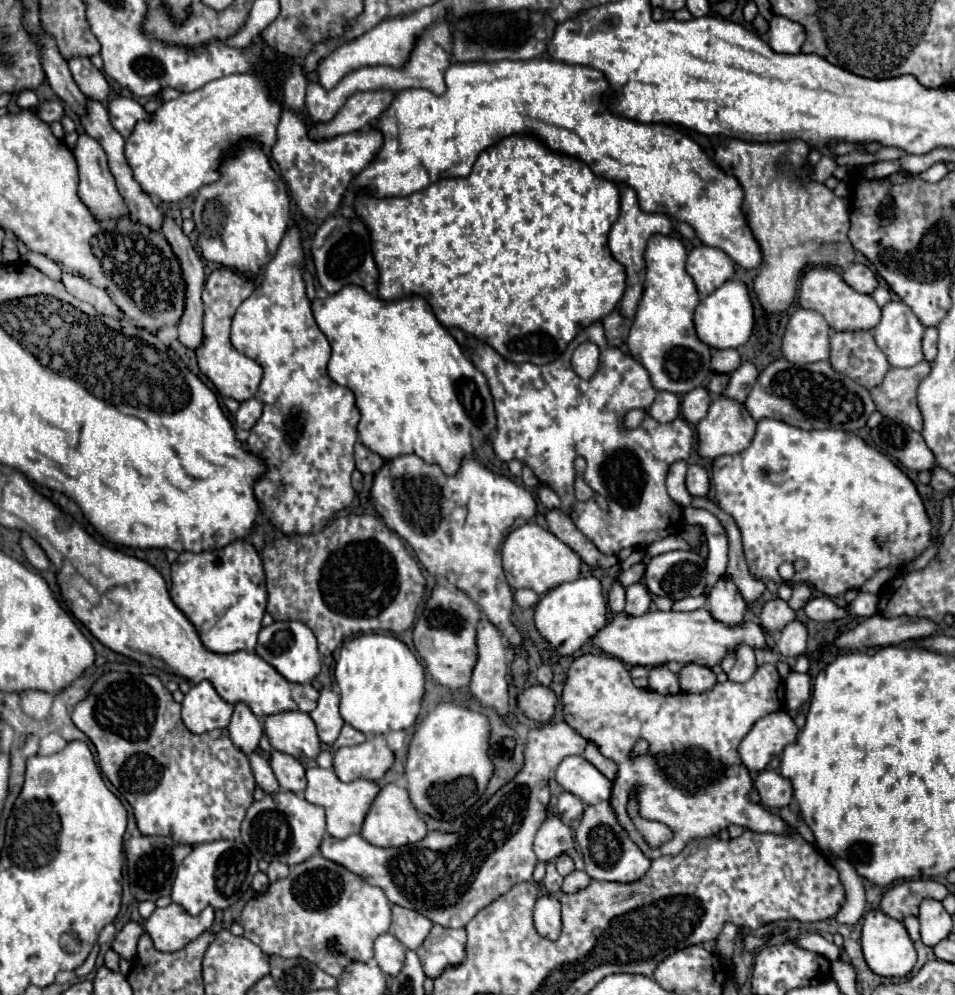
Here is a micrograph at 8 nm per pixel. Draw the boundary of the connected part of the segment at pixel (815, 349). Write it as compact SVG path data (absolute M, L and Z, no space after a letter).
M798 308L786 326L782 338L782 352L792 364L808 364L828 360L830 354L830 326L824 316L814 310Z

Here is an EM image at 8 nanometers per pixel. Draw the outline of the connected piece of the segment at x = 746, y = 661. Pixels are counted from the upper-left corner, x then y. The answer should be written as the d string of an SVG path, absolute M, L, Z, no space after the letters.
M740 644L736 652L736 664L728 672L728 678L734 682L746 682L754 672L756 672L756 658L754 658L754 648L748 644Z

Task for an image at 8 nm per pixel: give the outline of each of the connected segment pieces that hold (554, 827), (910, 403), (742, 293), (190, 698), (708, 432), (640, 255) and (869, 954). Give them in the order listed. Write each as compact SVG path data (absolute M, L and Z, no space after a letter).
M548 814L546 820L542 822L534 840L534 852L542 862L550 862L560 854L568 854L570 858L576 858L572 830L562 824L558 814Z
M922 360L912 368L890 368L884 382L870 390L876 410L886 418L898 418L914 430L922 430L922 414L916 402L918 384L930 374L930 362Z
M728 280L706 296L694 312L694 326L698 338L712 348L738 348L746 344L754 328L754 310L746 284L740 280Z
M208 680L192 686L182 702L182 720L194 734L226 728L232 712L234 706L222 700Z
M720 396L710 404L710 410L704 420L698 422L696 426L698 432L698 452L700 456L714 460L724 454L734 454L742 452L742 448L750 446L750 440L754 438L756 432L756 420L750 416L750 412L744 408L742 402L736 402L728 396Z
M620 184L620 192L622 192L622 200L620 200L620 218L614 222L614 226L610 228L610 236L608 236L608 246L612 250L612 256L624 264L626 268L626 294L622 296L622 302L620 302L620 310L622 310L622 316L628 316L632 318L634 312L636 312L636 304L642 296L642 284L644 284L644 248L646 248L646 240L654 234L664 234L668 236L672 232L672 218L668 214L648 214L644 210L638 208L638 200L636 200L636 192L626 186L626 184Z
M870 910L864 916L861 946L866 964L870 966L870 970L874 974L878 974L882 978L904 978L916 966L916 948L914 948L914 942L910 940L910 936L908 936L904 924L886 916L882 910Z

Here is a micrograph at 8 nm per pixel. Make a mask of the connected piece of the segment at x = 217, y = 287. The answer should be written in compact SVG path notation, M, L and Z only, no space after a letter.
M216 268L206 284L204 284L204 292L202 292L202 302L204 302L204 340L196 350L196 358L198 358L198 366L200 372L208 376L208 380L212 380L212 384L216 386L216 390L222 396L234 398L238 402L244 402L248 398L254 398L258 384L262 380L262 368L258 362L242 356L232 344L230 344L230 322L232 316L238 308L238 304L242 304L242 300L246 300L246 296L250 296L250 292L254 292L256 284L250 276L244 276L238 270L232 268Z

